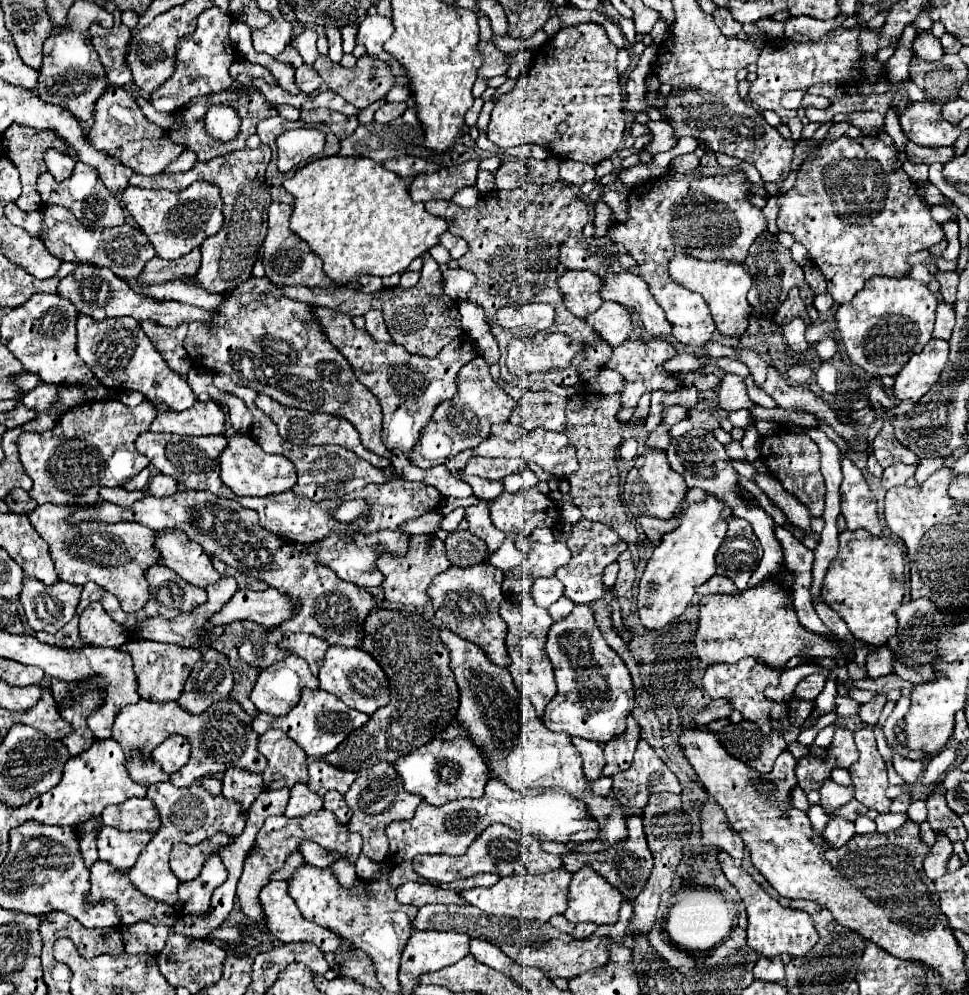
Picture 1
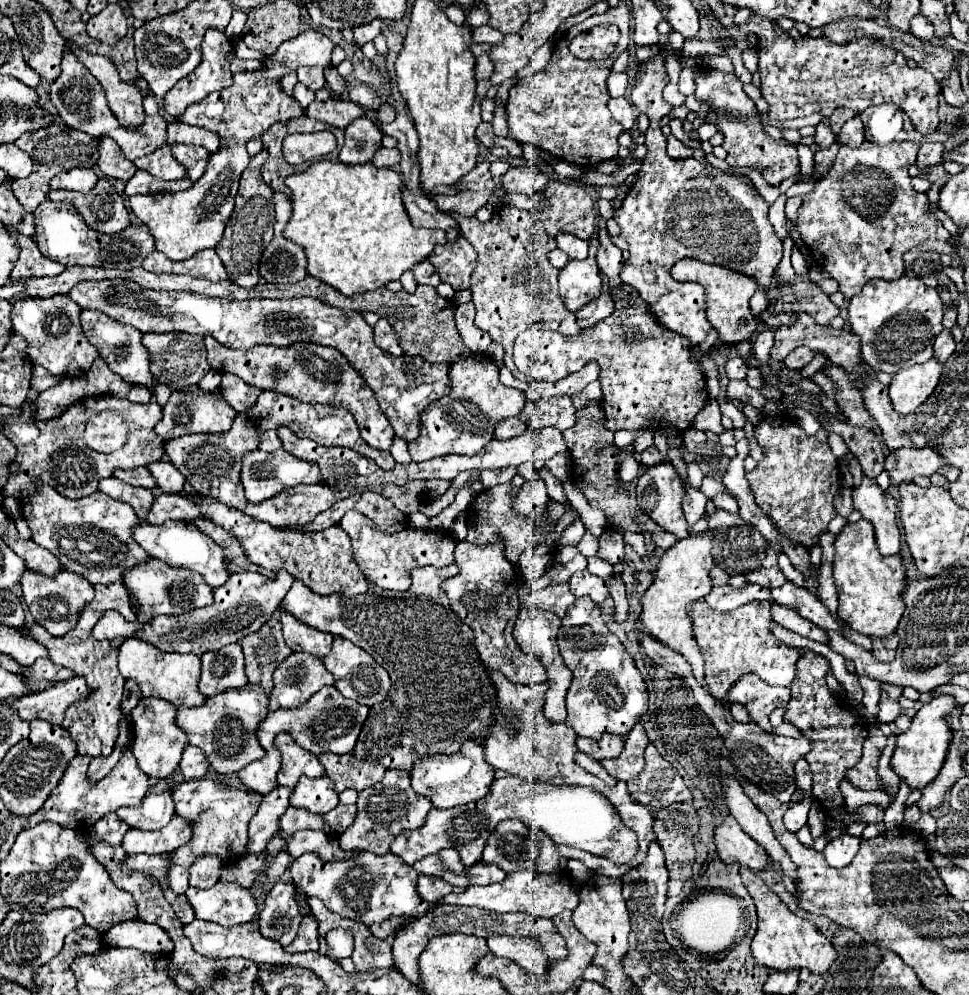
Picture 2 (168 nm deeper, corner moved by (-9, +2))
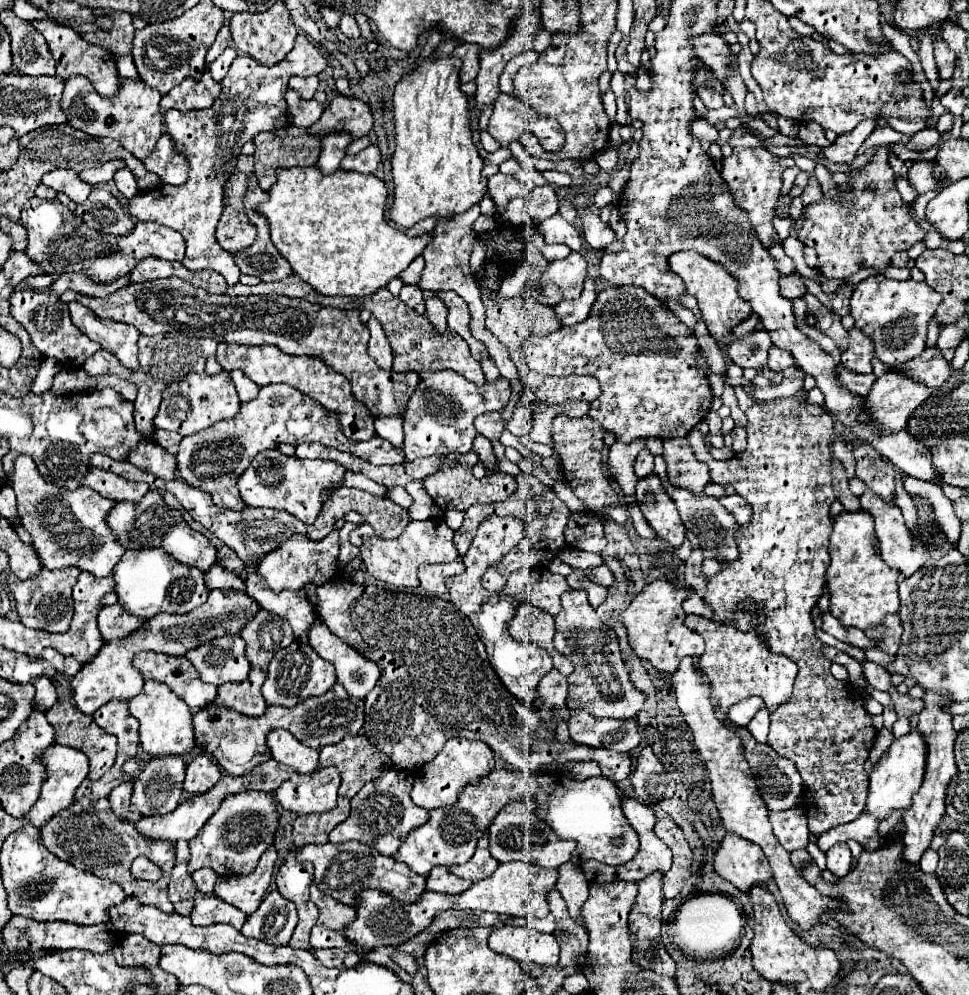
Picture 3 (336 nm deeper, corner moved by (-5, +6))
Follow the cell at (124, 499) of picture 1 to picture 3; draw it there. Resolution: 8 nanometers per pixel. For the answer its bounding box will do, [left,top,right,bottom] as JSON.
[83,468,149,504]

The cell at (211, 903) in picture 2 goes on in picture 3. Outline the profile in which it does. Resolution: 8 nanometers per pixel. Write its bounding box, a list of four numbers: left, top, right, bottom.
[191,892,247,928]

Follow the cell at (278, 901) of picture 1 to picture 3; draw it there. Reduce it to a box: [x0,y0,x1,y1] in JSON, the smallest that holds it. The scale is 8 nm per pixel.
[241,890,297,944]

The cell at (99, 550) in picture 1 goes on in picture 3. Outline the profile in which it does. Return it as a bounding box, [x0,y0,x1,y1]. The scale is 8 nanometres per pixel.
[11,456,125,576]

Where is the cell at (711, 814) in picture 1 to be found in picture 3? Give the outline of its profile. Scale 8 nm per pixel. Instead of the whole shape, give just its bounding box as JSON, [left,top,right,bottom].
[715,832,771,892]

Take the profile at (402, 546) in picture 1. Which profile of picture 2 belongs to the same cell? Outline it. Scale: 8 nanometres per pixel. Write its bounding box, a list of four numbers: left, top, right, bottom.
[341,512,455,590]

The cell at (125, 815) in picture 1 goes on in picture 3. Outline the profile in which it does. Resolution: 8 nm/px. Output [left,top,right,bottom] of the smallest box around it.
[131,756,185,816]

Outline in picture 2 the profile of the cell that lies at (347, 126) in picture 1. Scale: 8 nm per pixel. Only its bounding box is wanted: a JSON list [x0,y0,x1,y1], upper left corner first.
[305,96,363,128]

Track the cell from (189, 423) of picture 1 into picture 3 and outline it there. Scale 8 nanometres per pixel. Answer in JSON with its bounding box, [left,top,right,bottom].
[155,370,239,436]

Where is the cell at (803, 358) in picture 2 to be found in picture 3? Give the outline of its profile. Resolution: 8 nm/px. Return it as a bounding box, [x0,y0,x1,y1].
[769,346,795,372]

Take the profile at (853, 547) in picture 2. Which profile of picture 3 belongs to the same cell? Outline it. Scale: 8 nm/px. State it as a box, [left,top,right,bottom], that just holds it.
[827,510,899,630]

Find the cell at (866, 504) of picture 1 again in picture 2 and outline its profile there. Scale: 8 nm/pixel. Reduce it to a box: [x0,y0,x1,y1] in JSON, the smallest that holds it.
[853,476,901,556]

